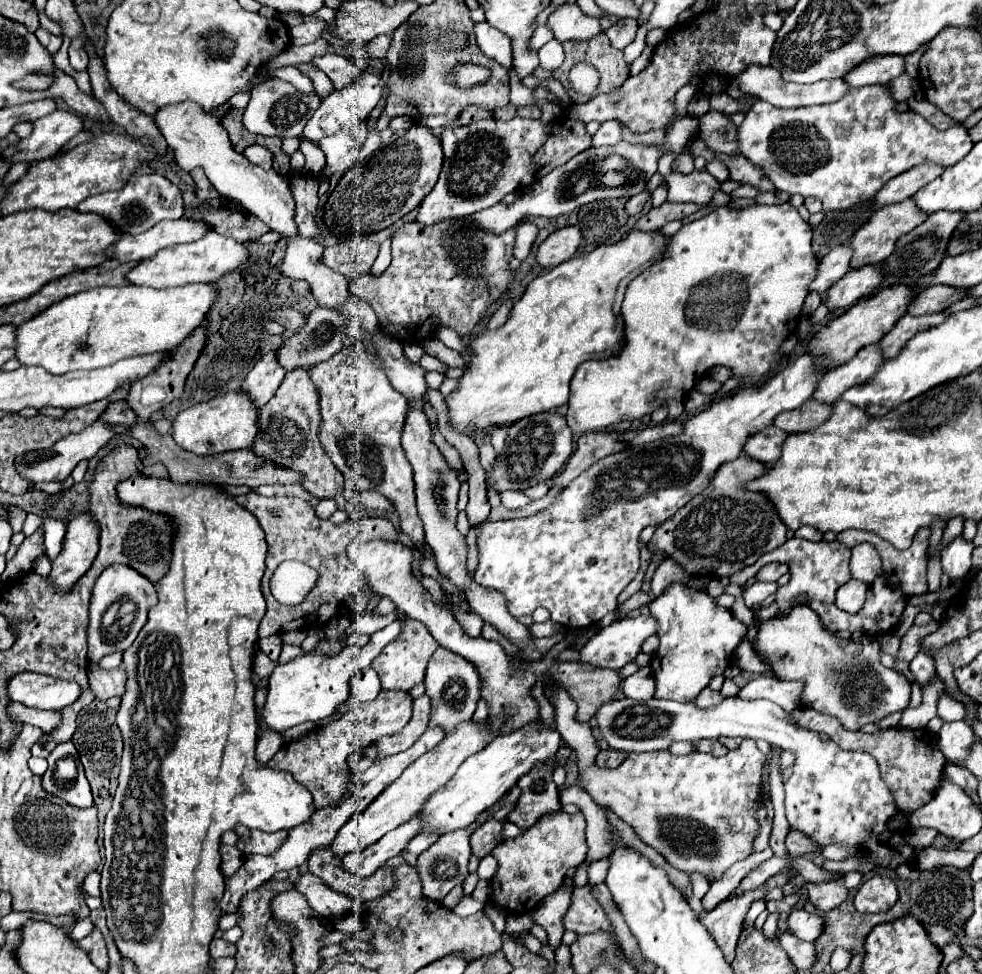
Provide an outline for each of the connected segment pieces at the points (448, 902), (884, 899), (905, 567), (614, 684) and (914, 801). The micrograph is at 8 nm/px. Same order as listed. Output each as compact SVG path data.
M457 885L449 892L449 894L447 894L441 904L446 908L449 908L449 910L453 910L453 908L459 903L462 896L463 888L461 885Z
M873 876L863 882L855 894L855 908L859 912L885 912L897 900L897 888L889 876Z
M921 528L919 532L915 534L915 540L913 544L907 548L907 550L897 550L893 548L887 540L879 538L877 534L873 532L863 532L863 530L843 530L837 534L837 540L841 544L845 544L847 548L853 548L855 544L861 544L861 542L871 542L879 554L881 554L881 560L883 560L883 572L885 572L885 578L889 580L889 584L897 586L905 596L922 595L928 591L927 582L927 555L926 551L928 546L928 538L931 531L930 528Z
M555 662L549 668L549 676L575 698L575 702L577 702L575 718L579 722L589 722L603 704L609 704L621 696L621 688L619 688L621 674L619 674L619 670L613 670L613 668L597 668L597 666L581 664L581 662Z
M797 708L791 712L791 718L795 724L799 724L801 728L807 730L815 730L815 732L823 732L827 734L833 742L837 742L843 750L859 750L859 752L867 752L871 754L881 770L881 778L883 782L889 786L895 806L897 810L903 812L911 812L923 804L927 804L935 790L939 788L941 780L943 780L943 772L945 772L945 756L939 752L937 746L937 734L929 732L927 728L919 728L919 730L909 730L909 728L887 728L887 730L879 730L875 734L865 734L865 732L847 732L845 728L841 728L839 720L835 720L833 716L815 712L811 708Z

